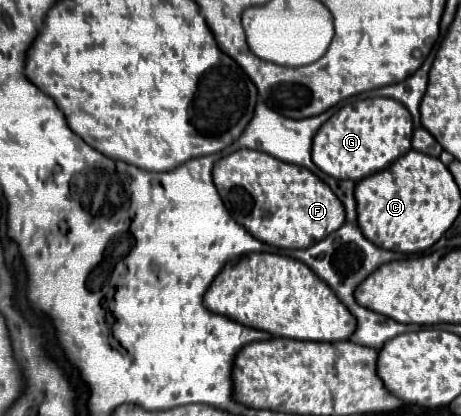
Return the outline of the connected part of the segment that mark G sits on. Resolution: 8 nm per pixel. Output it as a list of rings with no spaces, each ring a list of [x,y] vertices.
[[[364,98],[344,104],[314,136],[312,160],[328,176],[338,180],[362,180],[388,168],[396,158],[404,156],[412,146],[412,116],[392,98]]]

